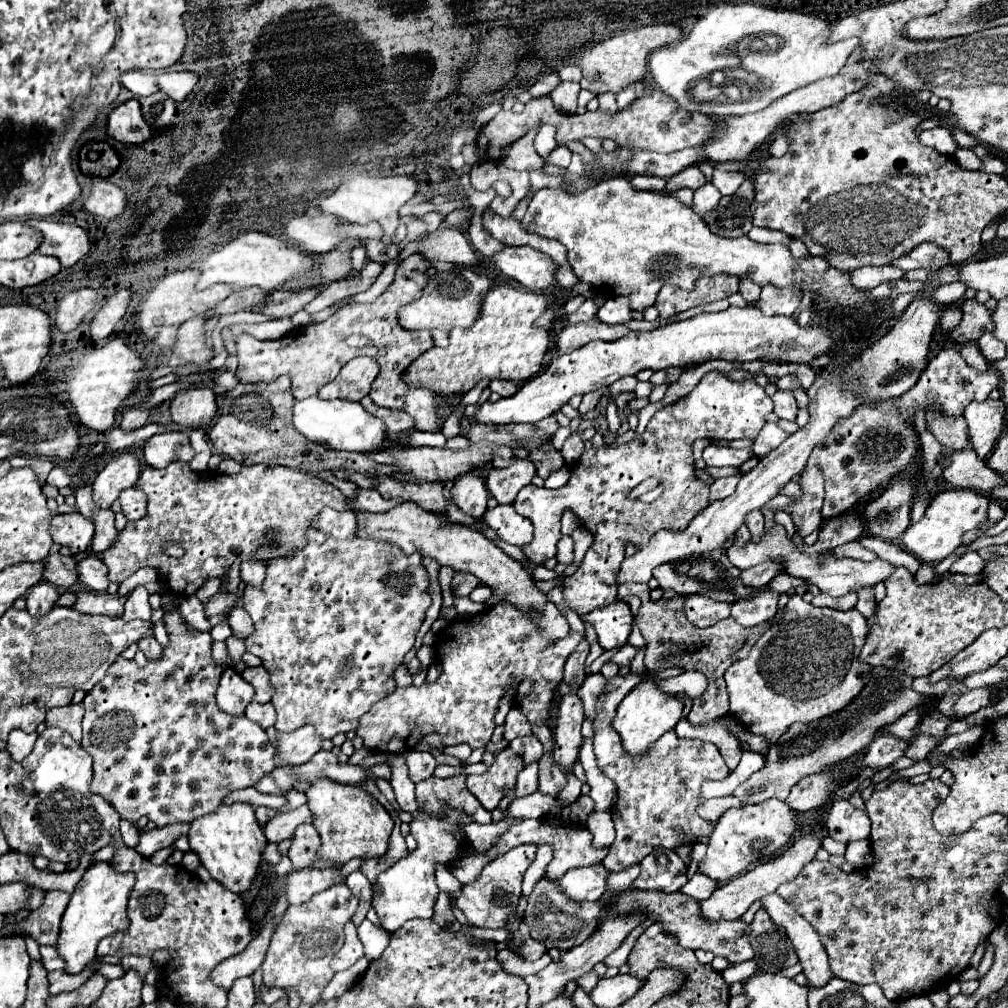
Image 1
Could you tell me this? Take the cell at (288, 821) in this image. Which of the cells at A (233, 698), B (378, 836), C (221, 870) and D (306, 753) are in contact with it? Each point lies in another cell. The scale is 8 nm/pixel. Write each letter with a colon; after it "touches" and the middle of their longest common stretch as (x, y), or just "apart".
A: apart
B: touches (310, 812)
C: touches (264, 835)
D: apart

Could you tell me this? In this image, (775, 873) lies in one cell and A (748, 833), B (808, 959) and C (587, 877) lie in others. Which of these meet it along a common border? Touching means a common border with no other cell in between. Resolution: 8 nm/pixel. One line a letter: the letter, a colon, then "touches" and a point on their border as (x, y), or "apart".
A: touches (761, 861)
B: touches (767, 894)
C: apart

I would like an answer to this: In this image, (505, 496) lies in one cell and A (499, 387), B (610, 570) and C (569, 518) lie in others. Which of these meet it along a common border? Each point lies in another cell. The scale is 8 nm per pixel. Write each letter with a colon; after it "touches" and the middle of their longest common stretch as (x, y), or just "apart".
A: apart
B: touches (519, 490)
C: apart

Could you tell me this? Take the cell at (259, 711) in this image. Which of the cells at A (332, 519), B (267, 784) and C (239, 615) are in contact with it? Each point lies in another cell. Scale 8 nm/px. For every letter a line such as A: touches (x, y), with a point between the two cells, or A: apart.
A: touches (275, 712)
B: apart
C: apart

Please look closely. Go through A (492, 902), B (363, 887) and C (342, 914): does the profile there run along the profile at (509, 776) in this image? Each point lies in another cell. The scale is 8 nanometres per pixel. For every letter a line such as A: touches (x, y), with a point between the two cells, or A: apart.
A: apart
B: apart
C: apart

